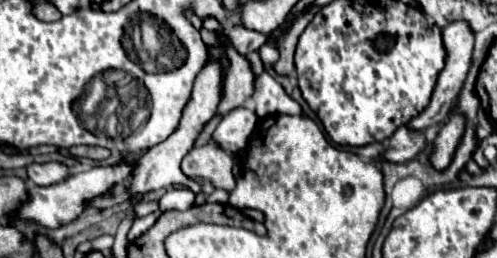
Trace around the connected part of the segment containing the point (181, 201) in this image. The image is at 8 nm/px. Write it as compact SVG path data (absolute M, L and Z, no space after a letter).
M172 188L160 198L160 210L188 210L194 206L194 192L190 188Z

